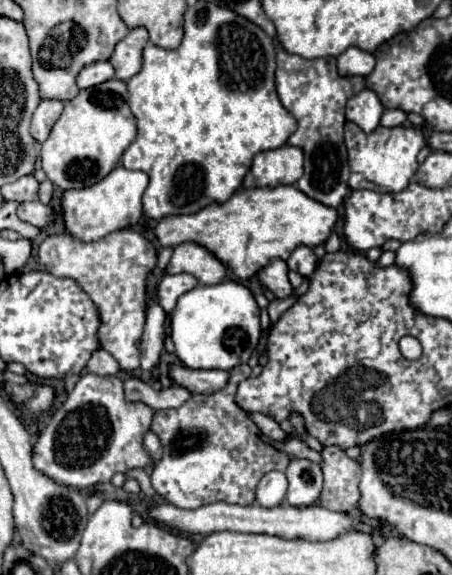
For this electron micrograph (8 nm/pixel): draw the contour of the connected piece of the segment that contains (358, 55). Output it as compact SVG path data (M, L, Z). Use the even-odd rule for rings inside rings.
M349 47L337 57L337 71L345 77L351 75L367 77L373 71L373 65L375 65L375 57L357 47Z

